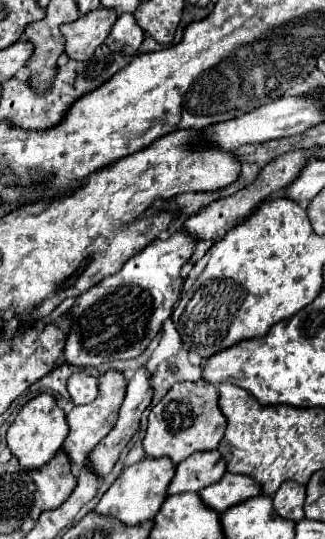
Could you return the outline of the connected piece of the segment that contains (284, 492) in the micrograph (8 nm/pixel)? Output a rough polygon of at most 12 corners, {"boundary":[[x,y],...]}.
{"boundary":[[285,481],[273,495],[279,517],[303,519],[305,487]]}

